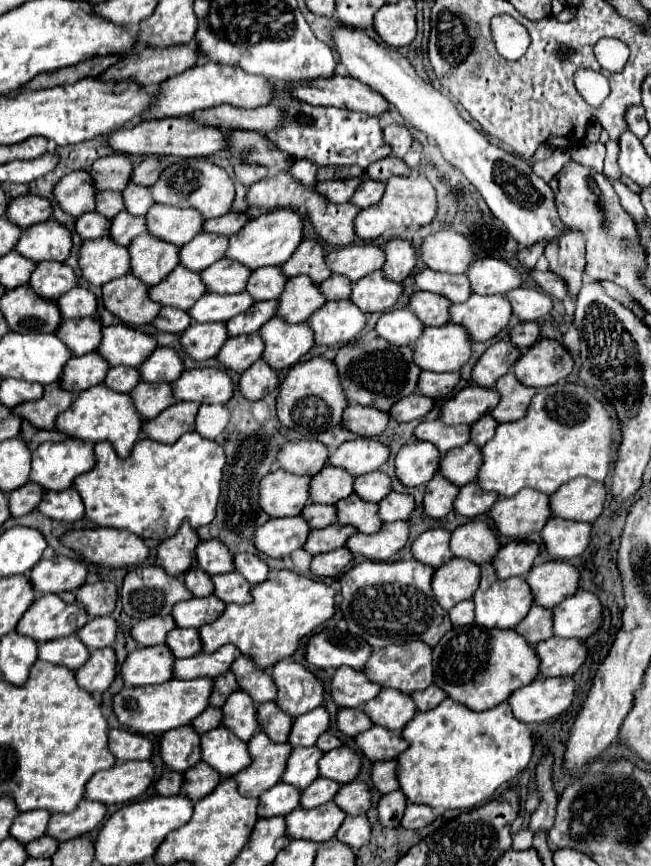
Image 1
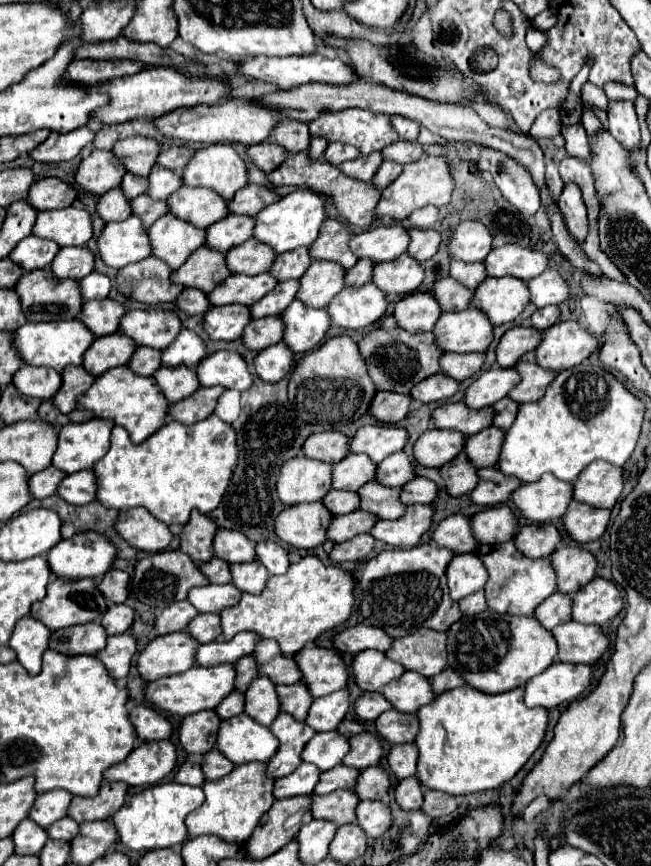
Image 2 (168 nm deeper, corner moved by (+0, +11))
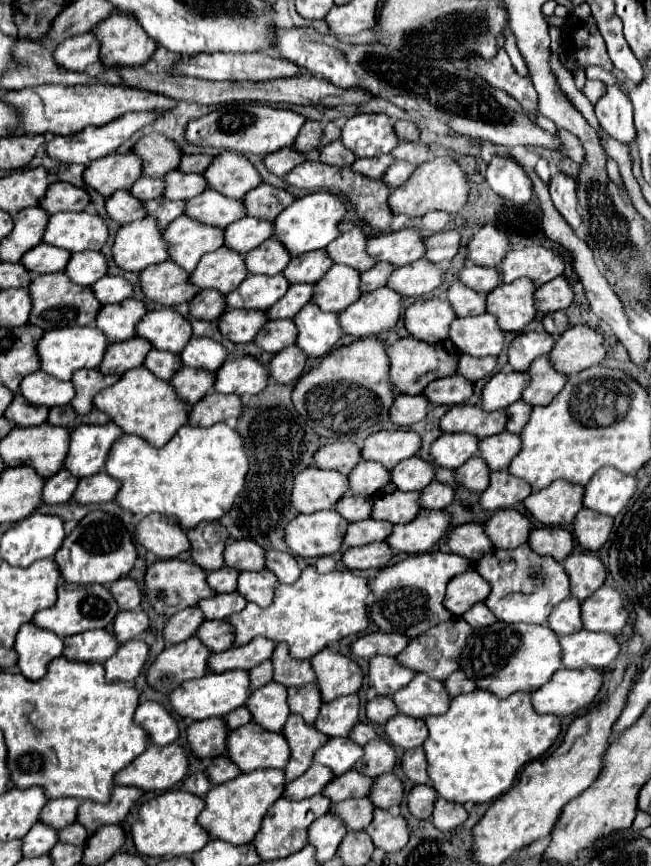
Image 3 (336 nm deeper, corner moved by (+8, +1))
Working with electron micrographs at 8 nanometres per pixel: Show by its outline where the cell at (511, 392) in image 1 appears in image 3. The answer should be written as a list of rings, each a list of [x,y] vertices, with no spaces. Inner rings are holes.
[[[538,357],[526,373],[530,377],[530,383],[522,393],[522,401],[528,401],[532,407],[548,405],[560,393],[566,381],[566,375],[560,375],[550,367],[548,357]]]

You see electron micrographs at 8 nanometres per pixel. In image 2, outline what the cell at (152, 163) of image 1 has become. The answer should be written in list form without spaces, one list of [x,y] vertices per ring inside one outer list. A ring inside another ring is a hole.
[[[172,145],[170,149],[162,151],[158,155],[158,165],[168,167],[172,171],[184,171],[184,167],[188,165],[188,161],[192,159],[194,149],[188,145]]]

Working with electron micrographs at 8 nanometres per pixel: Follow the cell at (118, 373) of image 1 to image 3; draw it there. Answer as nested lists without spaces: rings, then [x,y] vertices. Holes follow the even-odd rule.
[[[152,349],[152,351],[146,355],[142,367],[146,367],[152,375],[156,375],[156,377],[168,381],[168,379],[170,379],[170,377],[172,377],[172,375],[174,375],[182,365],[180,365],[178,355],[168,353],[168,351]]]

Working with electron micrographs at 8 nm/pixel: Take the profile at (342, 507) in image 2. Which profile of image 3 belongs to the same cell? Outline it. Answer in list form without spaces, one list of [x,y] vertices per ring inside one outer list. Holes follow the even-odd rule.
[[[344,495],[338,503],[336,503],[336,511],[346,517],[346,521],[360,521],[360,519],[368,519],[370,511],[372,511],[372,501],[360,495]]]

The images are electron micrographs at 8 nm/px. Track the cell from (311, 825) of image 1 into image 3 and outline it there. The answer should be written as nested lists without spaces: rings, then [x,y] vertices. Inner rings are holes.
[[[366,797],[340,801],[330,807],[330,813],[340,817],[346,829],[350,831],[362,831],[364,827],[368,827],[368,823],[372,821],[372,811],[374,811],[374,805]]]

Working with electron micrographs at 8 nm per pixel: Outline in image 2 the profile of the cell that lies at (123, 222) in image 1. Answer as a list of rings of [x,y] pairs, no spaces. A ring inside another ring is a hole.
[[[140,195],[132,201],[132,209],[134,209],[134,213],[140,215],[140,219],[144,221],[144,227],[148,229],[156,219],[160,219],[162,215],[168,213],[168,203],[154,201],[148,195]]]

